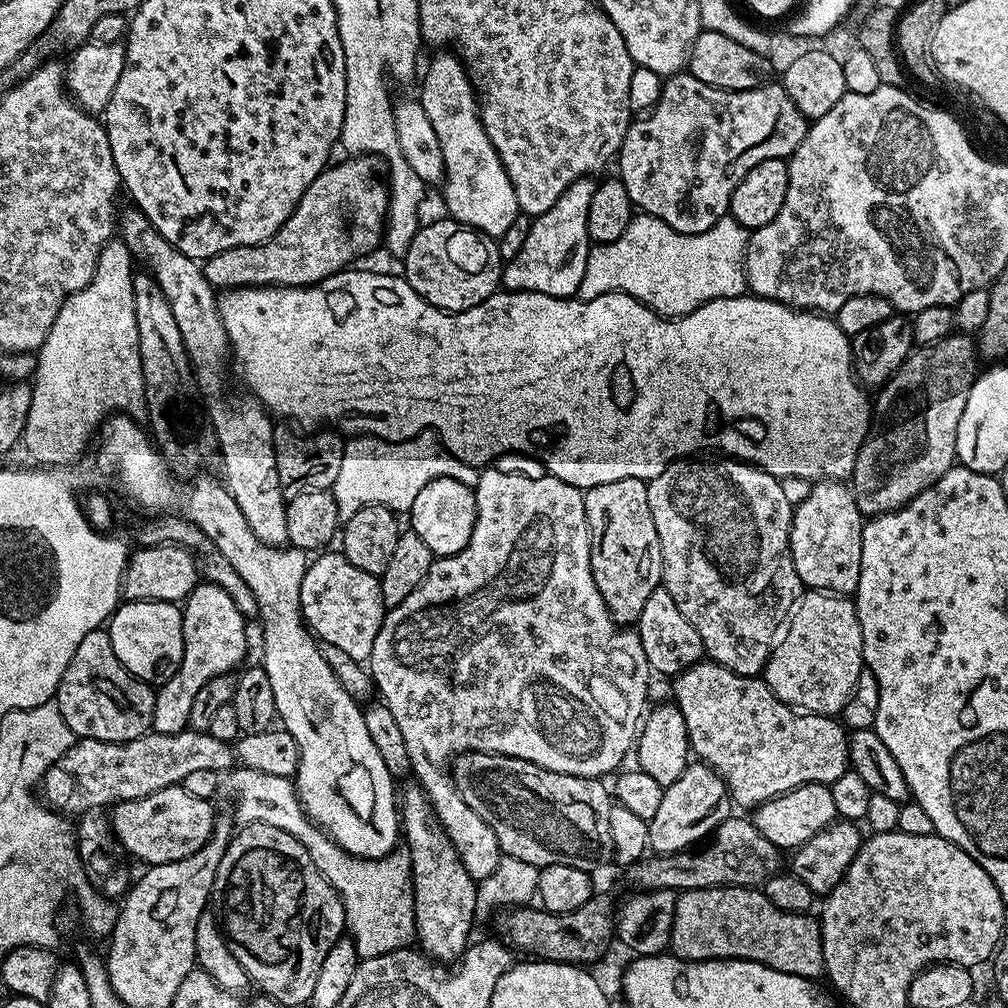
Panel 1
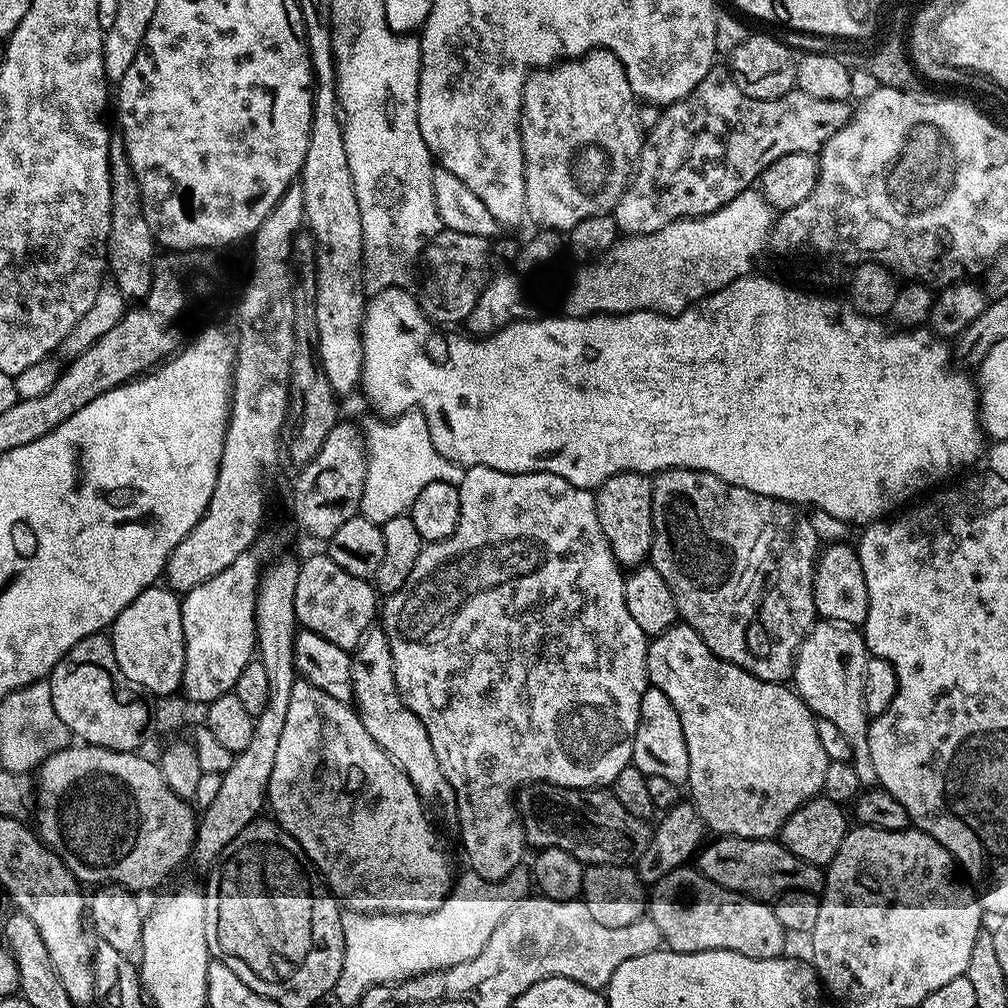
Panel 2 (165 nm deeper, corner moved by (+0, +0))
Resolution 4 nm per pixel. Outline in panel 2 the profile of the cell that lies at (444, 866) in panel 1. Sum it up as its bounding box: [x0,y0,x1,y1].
[351,626,456,821]

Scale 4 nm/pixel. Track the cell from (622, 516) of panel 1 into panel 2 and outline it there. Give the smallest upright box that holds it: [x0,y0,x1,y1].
[595,472,652,570]

